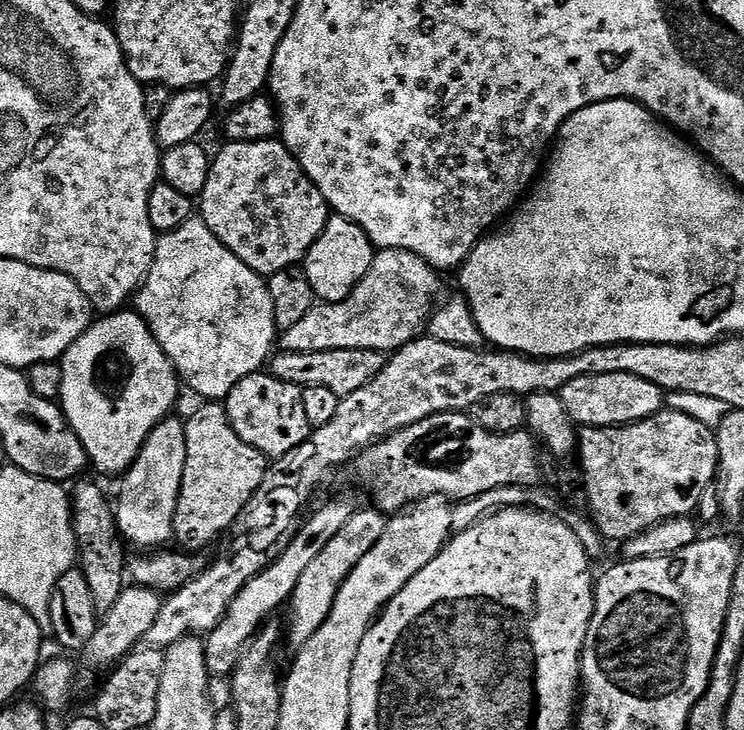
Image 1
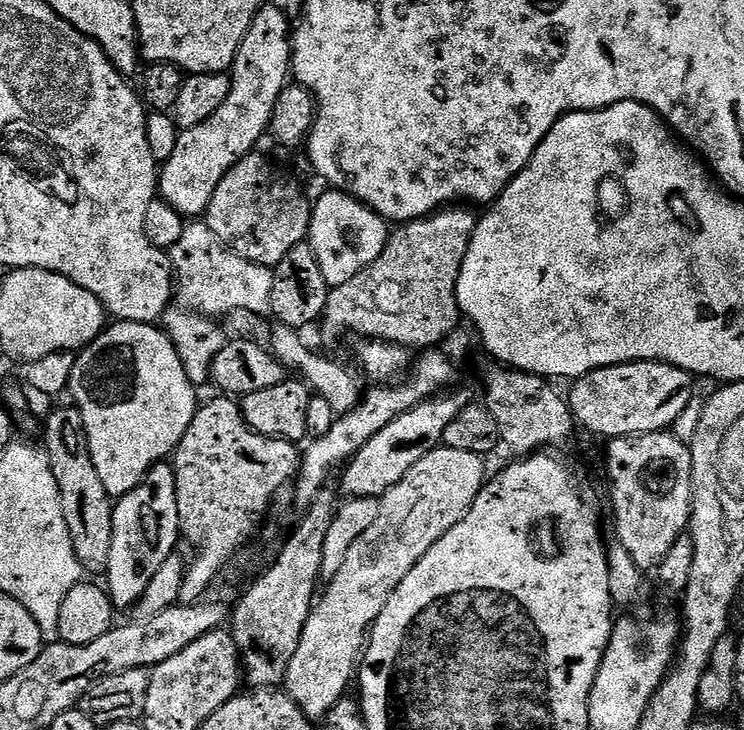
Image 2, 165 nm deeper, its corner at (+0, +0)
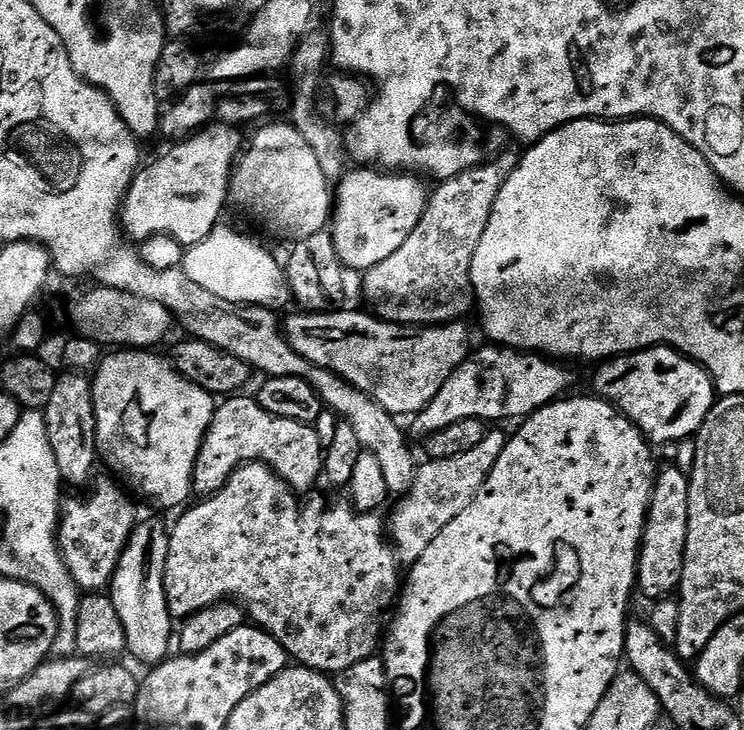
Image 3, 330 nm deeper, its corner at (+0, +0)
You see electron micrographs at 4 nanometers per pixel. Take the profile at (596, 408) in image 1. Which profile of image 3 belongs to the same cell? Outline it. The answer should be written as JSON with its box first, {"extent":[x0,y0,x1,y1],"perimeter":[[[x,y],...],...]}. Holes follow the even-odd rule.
{"extent":[595,346,718,446],"perimeter":[[[671,346],[629,352],[597,368],[595,395],[619,408],[656,446],[695,437],[718,399],[711,374]]]}

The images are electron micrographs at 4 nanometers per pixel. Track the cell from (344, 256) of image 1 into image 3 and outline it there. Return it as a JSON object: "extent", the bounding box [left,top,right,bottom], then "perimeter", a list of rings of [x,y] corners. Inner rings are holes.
{"extent":[330,166,430,270],"perimeter":[[[372,166],[355,170],[345,172],[335,189],[330,231],[345,269],[367,270],[378,266],[378,262],[386,262],[414,234],[414,226],[418,226],[426,210],[430,192],[424,189],[425,181],[416,174],[389,174]]]}

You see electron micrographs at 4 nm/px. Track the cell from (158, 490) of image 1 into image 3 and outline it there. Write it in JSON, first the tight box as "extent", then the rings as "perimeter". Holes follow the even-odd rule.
{"extent":[110,519,174,666],"perimeter":[[[141,519],[132,531],[110,586],[114,610],[118,610],[122,630],[126,630],[127,651],[147,666],[169,659],[171,648],[174,648],[174,621],[166,602],[164,585],[169,535],[169,529],[166,524],[164,528],[162,521]]]}

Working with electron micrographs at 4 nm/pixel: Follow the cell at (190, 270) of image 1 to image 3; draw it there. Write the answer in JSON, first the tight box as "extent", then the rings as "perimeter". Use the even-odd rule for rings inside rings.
{"extent":[182,223,293,310],"perimeter":[[[227,223],[217,224],[216,229],[202,242],[191,245],[184,253],[182,265],[186,278],[198,282],[202,290],[226,298],[226,302],[235,304],[258,304],[261,308],[281,310],[293,303],[292,291],[288,285],[286,268],[276,261],[272,252],[267,252],[256,240],[227,228]]]}

